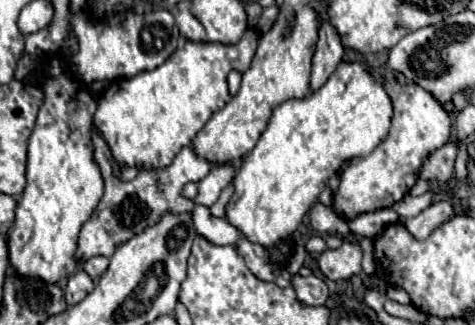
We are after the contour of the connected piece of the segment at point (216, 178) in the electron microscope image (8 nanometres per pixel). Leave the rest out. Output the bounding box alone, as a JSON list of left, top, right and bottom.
[193,163,237,207]

